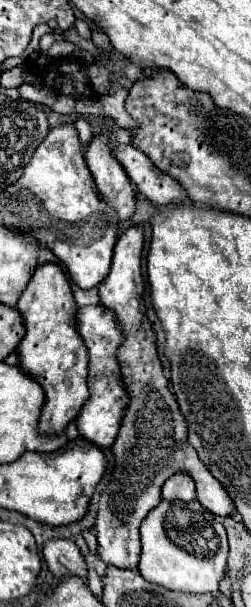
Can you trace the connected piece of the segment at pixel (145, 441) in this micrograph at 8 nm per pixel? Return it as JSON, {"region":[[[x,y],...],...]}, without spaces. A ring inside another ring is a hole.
{"region":[[[131,225],[115,243],[113,263],[109,275],[99,283],[101,305],[109,307],[123,327],[127,335],[123,345],[119,347],[117,359],[121,365],[123,383],[131,395],[127,413],[123,417],[117,443],[113,445],[113,471],[109,475],[109,483],[99,499],[99,513],[95,523],[97,533],[97,553],[109,567],[119,569],[135,569],[141,555],[139,543],[139,525],[147,517],[147,513],[161,501],[163,483],[175,475],[177,471],[187,471],[197,483],[197,501],[209,509],[213,515],[229,517],[235,507],[223,485],[207,471],[207,467],[199,461],[197,451],[187,443],[187,423],[179,411],[175,395],[167,389],[167,377],[163,375],[163,367],[157,355],[155,333],[145,315],[143,301],[143,271],[141,271],[141,255],[143,255],[143,227]]]}

